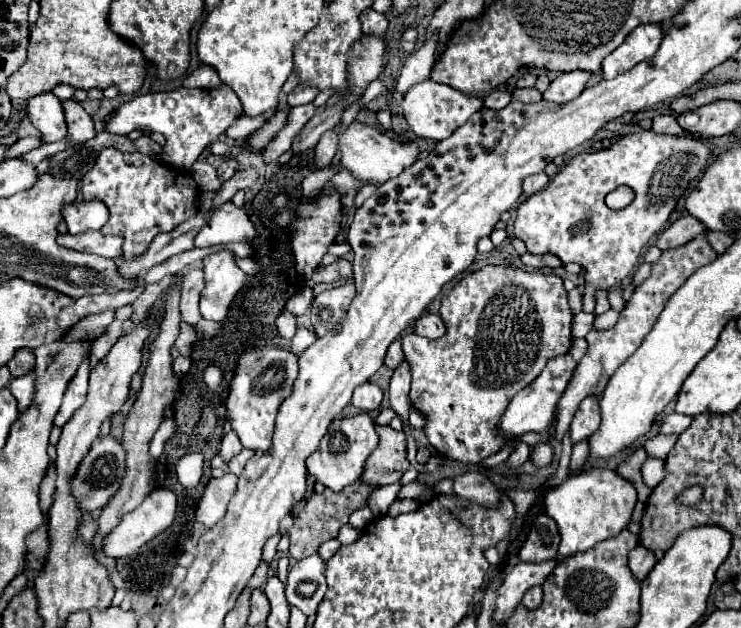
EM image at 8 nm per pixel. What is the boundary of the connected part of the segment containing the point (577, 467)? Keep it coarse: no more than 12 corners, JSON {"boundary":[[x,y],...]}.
{"boundary":[[588,443],[574,445],[570,459],[570,475],[582,471],[588,457]]}

